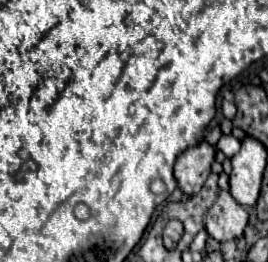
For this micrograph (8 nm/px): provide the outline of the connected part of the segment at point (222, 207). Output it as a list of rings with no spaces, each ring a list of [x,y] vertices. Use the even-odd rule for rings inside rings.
[[[228,191],[218,193],[218,199],[204,217],[204,227],[216,241],[230,241],[240,237],[246,223],[248,211],[240,203],[236,203]]]

